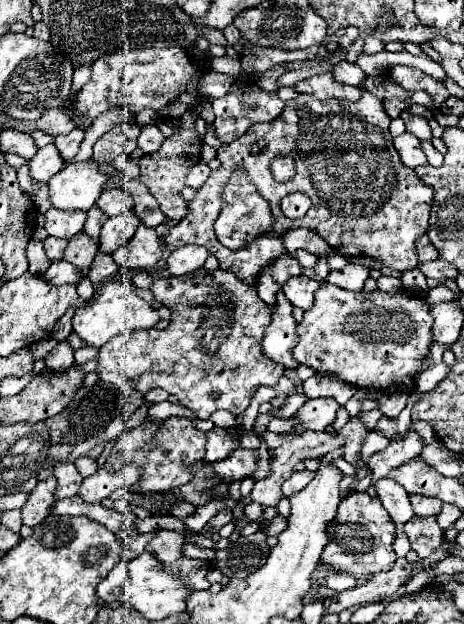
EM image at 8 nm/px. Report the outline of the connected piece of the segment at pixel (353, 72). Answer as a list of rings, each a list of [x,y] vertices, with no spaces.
[[[340,61],[334,71],[332,71],[332,77],[338,81],[338,83],[344,83],[344,85],[358,85],[366,75],[364,71],[358,67],[358,65],[352,65],[348,61]]]

